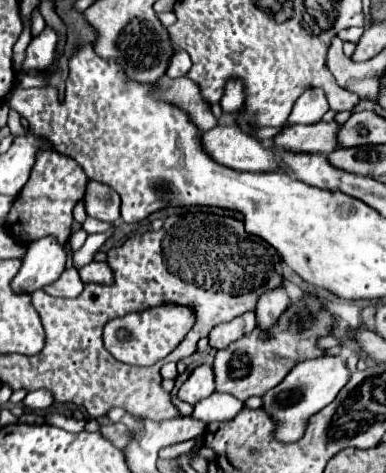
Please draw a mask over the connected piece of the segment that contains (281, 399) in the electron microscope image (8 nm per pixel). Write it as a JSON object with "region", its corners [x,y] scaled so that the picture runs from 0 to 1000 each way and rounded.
{"region":[[[821,755],[769,767],[744,797],[681,835],[681,865],[707,882],[718,932],[749,941],[790,920],[801,882],[847,860],[904,805],[904,780],[883,755]]]}

